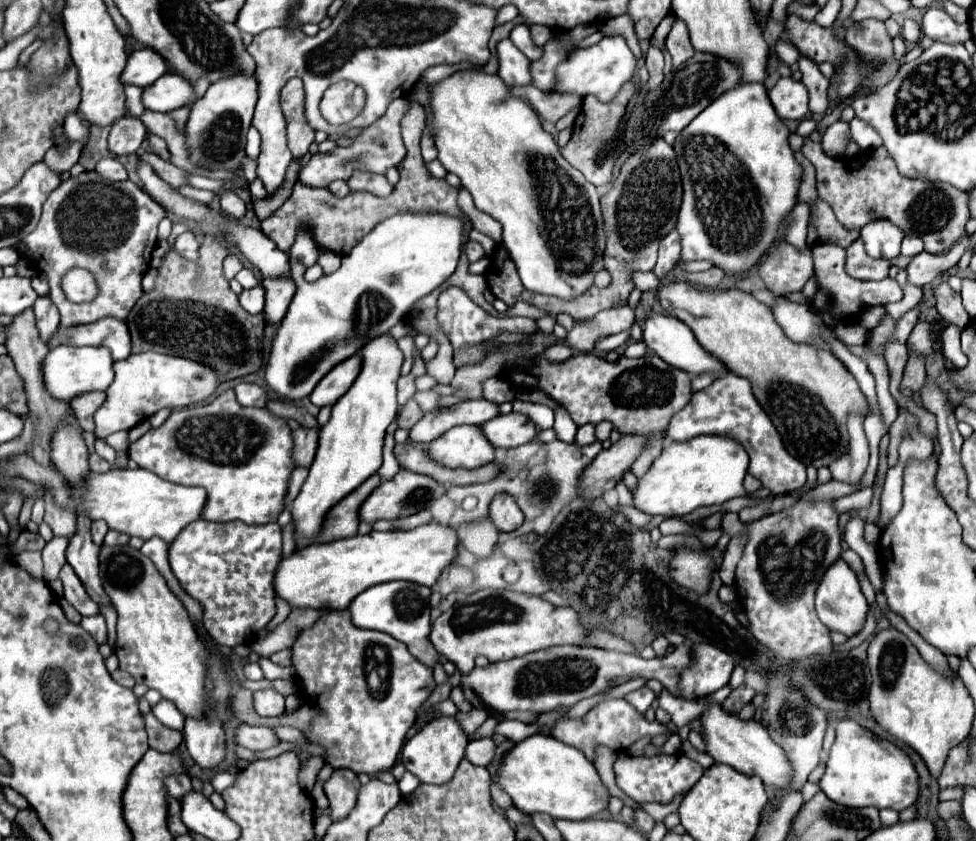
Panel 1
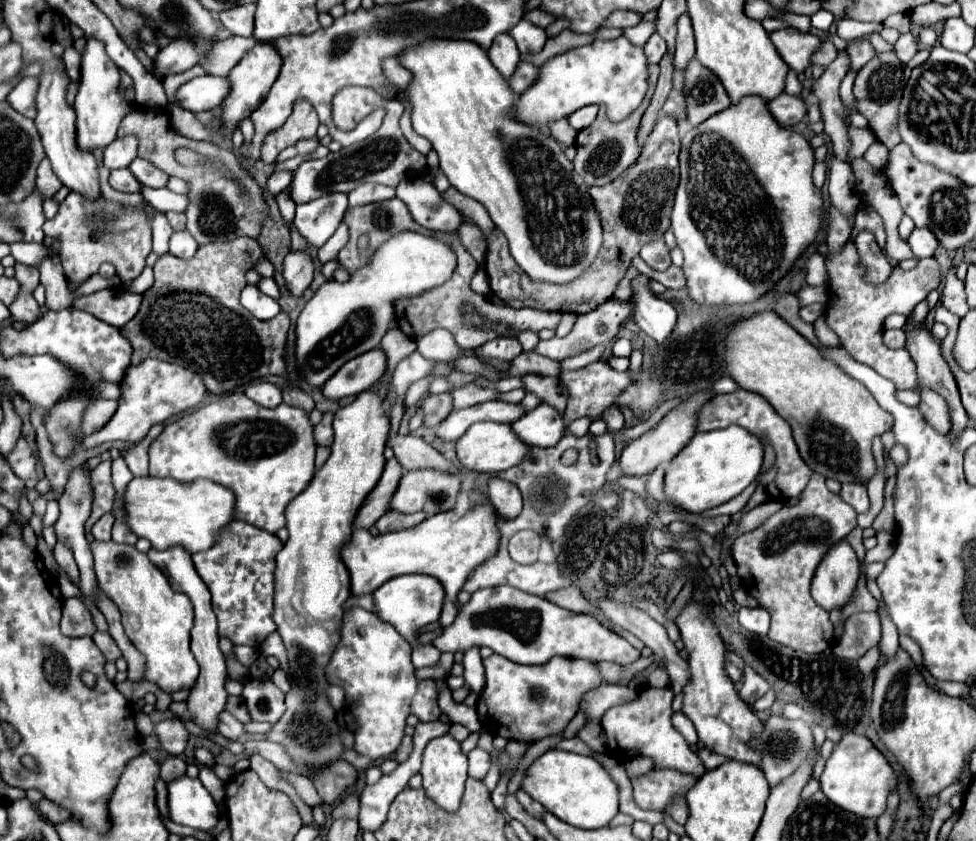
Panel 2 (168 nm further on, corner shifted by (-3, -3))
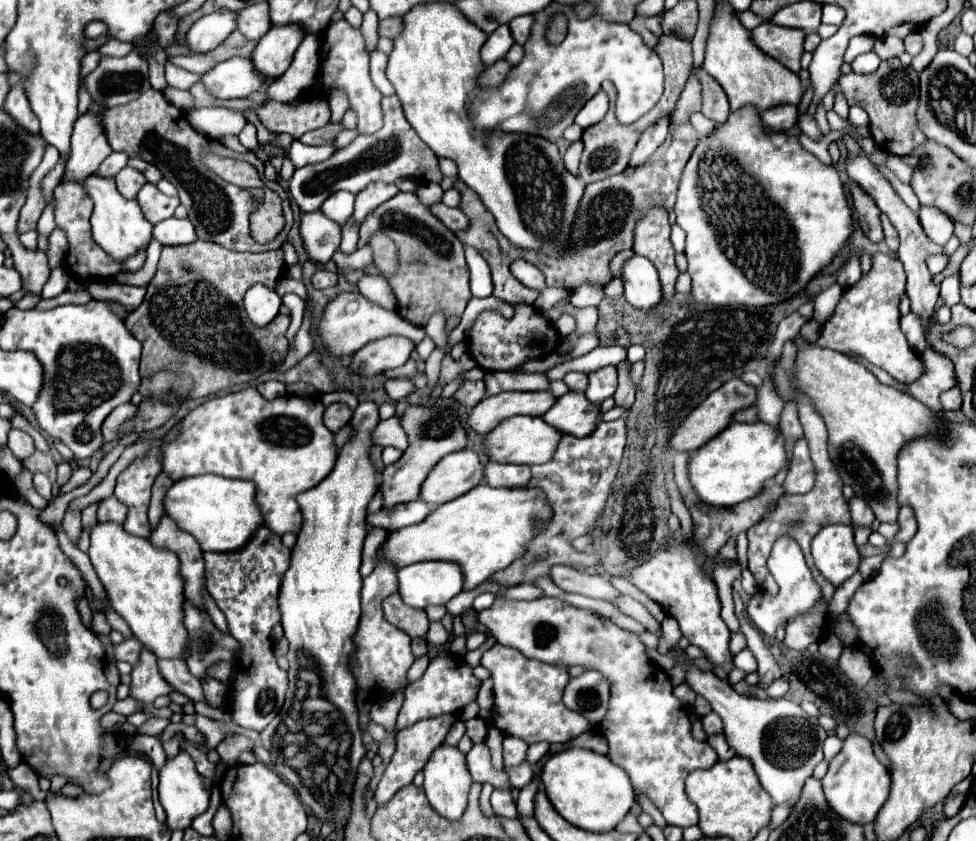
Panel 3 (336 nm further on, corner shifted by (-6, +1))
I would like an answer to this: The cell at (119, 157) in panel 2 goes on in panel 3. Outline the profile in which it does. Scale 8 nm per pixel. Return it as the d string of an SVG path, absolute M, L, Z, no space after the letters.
M112 152L98 168L98 174L104 178L114 178L126 166L126 162L128 162L128 156L124 152Z

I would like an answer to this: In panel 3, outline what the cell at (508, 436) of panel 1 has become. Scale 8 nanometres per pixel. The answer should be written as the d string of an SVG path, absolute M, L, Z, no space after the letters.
M568 392L558 398L554 408L544 414L544 420L564 434L588 436L596 430L600 418L600 406L588 404L582 392Z

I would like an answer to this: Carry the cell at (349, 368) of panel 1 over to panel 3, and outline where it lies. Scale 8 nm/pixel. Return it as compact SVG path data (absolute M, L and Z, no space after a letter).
M388 336L380 340L372 340L360 352L352 356L352 372L362 376L374 376L382 370L392 370L404 366L412 354L416 344L404 336Z

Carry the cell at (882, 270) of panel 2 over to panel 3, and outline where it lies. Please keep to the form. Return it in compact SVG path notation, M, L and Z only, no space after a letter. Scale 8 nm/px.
M852 182L850 192L852 192L852 198L854 198L854 208L858 212L860 228L864 230L864 234L872 242L880 242L884 238L882 224L880 224L880 208L876 206L876 202L858 184Z

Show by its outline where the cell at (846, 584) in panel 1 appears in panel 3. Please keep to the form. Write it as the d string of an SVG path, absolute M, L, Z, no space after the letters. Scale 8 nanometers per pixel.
M846 524L824 526L812 540L812 556L822 576L834 586L840 586L860 564L860 554L854 544L854 528Z

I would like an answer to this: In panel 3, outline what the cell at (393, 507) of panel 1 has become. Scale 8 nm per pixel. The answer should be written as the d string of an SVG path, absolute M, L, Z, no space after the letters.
M458 450L444 456L428 474L420 498L428 504L444 504L480 484L484 466L474 450Z

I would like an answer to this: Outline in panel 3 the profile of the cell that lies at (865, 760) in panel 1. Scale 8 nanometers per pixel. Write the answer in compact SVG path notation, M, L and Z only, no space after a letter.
M850 734L844 740L842 750L830 760L828 772L822 778L824 796L828 806L844 820L852 824L870 824L874 822L878 810L890 796L890 772L884 764L878 762L872 750L872 742L860 734Z

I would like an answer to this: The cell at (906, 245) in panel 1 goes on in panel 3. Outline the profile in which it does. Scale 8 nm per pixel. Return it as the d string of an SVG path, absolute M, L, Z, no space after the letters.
M920 206L918 216L920 216L926 236L932 242L944 246L950 240L952 232L954 232L954 224L952 224L952 220L948 220L948 216L944 216L944 212L940 212L938 208L932 208L932 206Z

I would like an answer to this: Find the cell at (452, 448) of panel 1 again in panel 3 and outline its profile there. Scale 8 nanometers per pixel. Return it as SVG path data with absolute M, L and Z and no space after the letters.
M512 416L500 424L500 428L494 428L486 436L486 450L488 458L496 462L508 462L508 464L544 464L552 460L556 452L556 444L562 440L562 432L548 422L542 420L542 416Z

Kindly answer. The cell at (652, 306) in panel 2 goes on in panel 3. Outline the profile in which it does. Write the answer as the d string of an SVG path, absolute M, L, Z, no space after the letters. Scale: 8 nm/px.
M634 254L622 266L622 282L624 282L624 298L642 310L652 310L660 304L662 286L658 280L658 272L652 262L644 256Z

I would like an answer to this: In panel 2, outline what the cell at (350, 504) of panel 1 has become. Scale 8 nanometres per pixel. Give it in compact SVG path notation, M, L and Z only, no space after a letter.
M395 458L387 460L383 476L379 478L377 486L367 494L365 502L361 504L361 508L359 508L359 512L357 512L357 516L353 520L353 530L371 528L383 516L383 512L389 506L391 494L395 492L397 484L399 484L401 474L403 474L403 468L399 466L399 462Z

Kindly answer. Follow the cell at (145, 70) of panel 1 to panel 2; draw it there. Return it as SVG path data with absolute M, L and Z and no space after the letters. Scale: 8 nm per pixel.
M173 40L165 48L159 50L159 54L153 60L153 74L157 78L165 78L169 74L179 74L195 66L201 58L201 52L193 42L187 40Z

